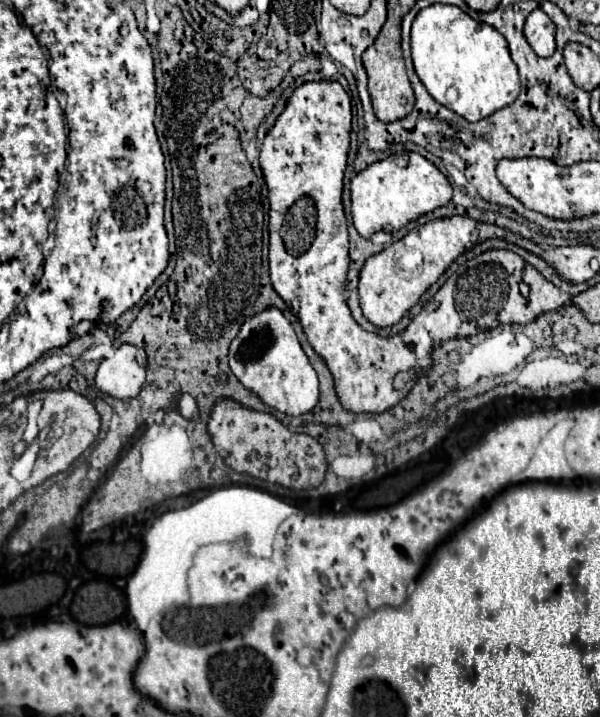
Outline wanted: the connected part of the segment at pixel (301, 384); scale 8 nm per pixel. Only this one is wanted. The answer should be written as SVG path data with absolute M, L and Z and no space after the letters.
M268 307L262 313L256 313L250 321L244 321L240 333L230 343L228 361L238 381L256 393L268 407L288 415L302 415L312 411L318 403L316 371L302 351L290 321L276 307Z

